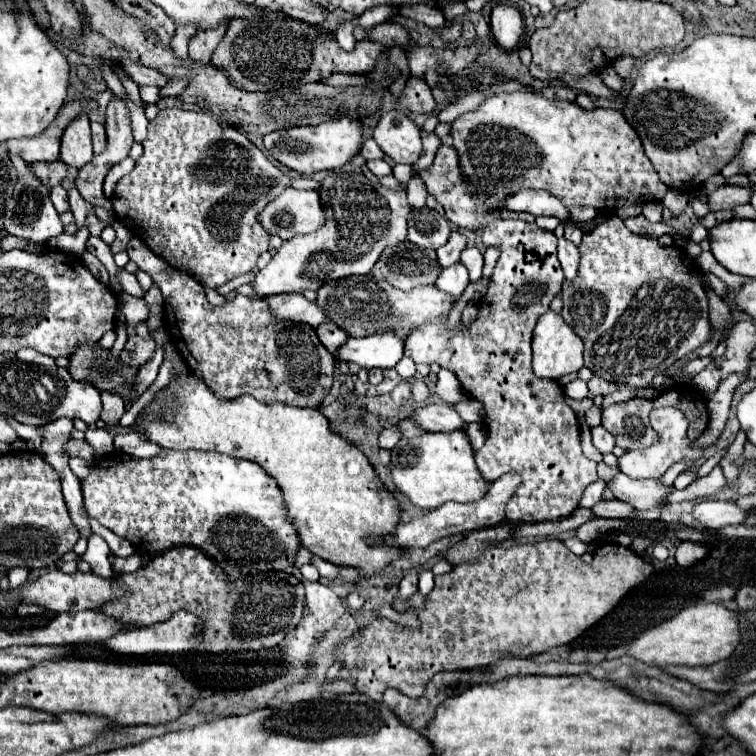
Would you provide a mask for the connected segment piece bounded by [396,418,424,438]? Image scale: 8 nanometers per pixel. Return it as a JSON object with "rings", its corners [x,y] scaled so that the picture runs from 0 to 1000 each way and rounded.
{"rings":[[[526,556],[524,558],[524,563],[529,563],[529,571],[532,571],[532,577],[537,577],[537,579],[548,579],[548,577],[553,577],[553,574],[558,574],[561,569],[558,566],[553,566],[545,556]]]}

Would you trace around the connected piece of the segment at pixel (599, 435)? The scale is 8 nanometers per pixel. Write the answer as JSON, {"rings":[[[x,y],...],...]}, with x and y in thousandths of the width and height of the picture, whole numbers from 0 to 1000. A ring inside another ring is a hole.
{"rings":[[[786,563],[783,566],[783,585],[796,601],[810,598],[810,593],[812,593],[812,577],[799,563]]]}

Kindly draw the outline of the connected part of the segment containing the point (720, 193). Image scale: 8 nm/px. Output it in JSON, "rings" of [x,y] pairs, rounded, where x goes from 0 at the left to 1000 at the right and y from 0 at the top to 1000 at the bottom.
{"rings":[[[955,246],[947,254],[942,254],[937,259],[937,272],[942,280],[947,278],[960,278],[960,275],[974,275],[979,270],[989,270],[992,267],[992,249],[981,249],[981,246]]]}

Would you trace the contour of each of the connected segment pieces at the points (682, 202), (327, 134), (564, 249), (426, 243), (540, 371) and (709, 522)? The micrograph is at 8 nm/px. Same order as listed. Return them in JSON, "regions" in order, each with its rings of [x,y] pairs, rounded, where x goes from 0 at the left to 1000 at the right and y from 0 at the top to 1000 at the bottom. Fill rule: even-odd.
{"regions":[[[[884,251],[884,257],[878,259],[878,265],[876,265],[876,270],[889,280],[889,286],[892,288],[897,288],[899,283],[905,283],[905,278],[907,278],[907,272],[910,272],[910,257],[905,257],[905,254],[897,254],[897,251]]],[[[450,156],[450,159],[434,159],[421,167],[394,167],[381,172],[365,172],[349,183],[349,193],[362,212],[384,220],[386,225],[397,230],[415,230],[423,225],[447,225],[476,201],[479,161],[471,161],[468,156]]],[[[741,315],[738,317],[738,344],[743,349],[743,357],[746,357],[746,365],[751,370],[757,370],[762,362],[765,362],[765,344],[767,344],[767,336],[765,336],[765,328],[751,320],[749,315]]],[[[545,278],[540,286],[540,317],[556,328],[579,328],[593,320],[595,294],[579,278]]],[[[725,410],[722,415],[714,418],[714,423],[706,434],[706,447],[704,447],[704,468],[706,468],[704,484],[706,484],[709,497],[725,500],[725,503],[738,503],[746,495],[765,492],[772,484],[770,463],[772,463],[772,455],[759,442],[759,437],[741,421],[741,415]]],[[[929,661],[923,664],[915,683],[934,701],[944,701],[944,698],[966,696],[966,693],[968,696],[984,693],[984,688],[989,685],[989,675],[979,672],[974,661]]]]}

